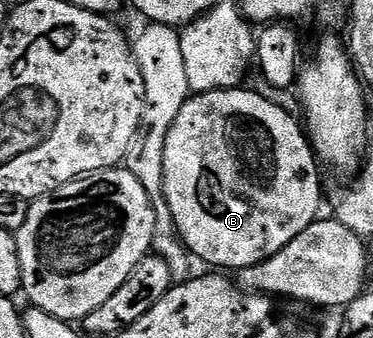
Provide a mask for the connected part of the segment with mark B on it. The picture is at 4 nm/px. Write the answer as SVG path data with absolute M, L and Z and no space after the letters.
M239 87L235 89L212 90L208 93L195 93L189 101L180 107L180 115L176 115L176 123L172 123L172 131L168 131L168 143L164 147L164 195L166 205L172 211L172 219L178 228L178 235L195 258L207 261L210 265L219 265L219 270L241 271L276 255L300 231L304 231L316 220L319 220L322 209L322 177L318 174L319 162L314 150L310 148L307 134L290 115L290 109L278 104L277 100L262 97L253 88Z

